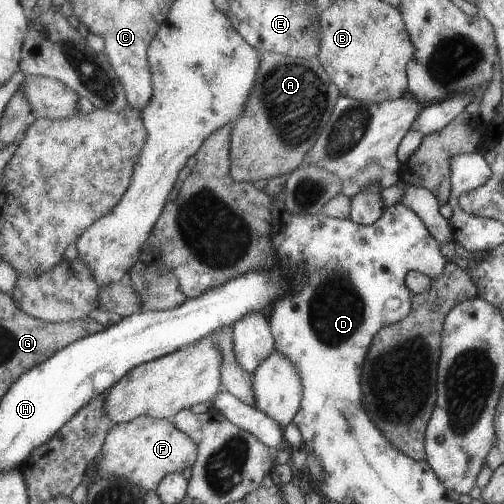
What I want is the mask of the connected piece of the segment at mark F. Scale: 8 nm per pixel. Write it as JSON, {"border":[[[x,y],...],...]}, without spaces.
{"border":[[[139,415],[129,422],[116,423],[109,431],[101,452],[94,460],[98,468],[95,473],[95,479],[123,477],[131,484],[139,486],[141,490],[154,490],[156,486],[153,486],[153,484],[159,480],[159,476],[165,476],[167,473],[181,473],[184,468],[194,464],[197,454],[198,449],[195,442],[191,440],[189,435],[183,434],[183,431],[175,427],[171,420]]]}

